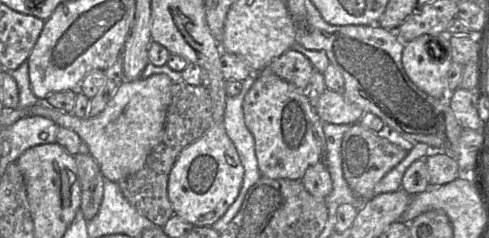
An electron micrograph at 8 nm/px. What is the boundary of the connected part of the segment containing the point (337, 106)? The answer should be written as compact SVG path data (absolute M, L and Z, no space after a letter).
M326 89L318 98L314 109L323 123L352 125L359 122L365 112L347 102L343 94Z

